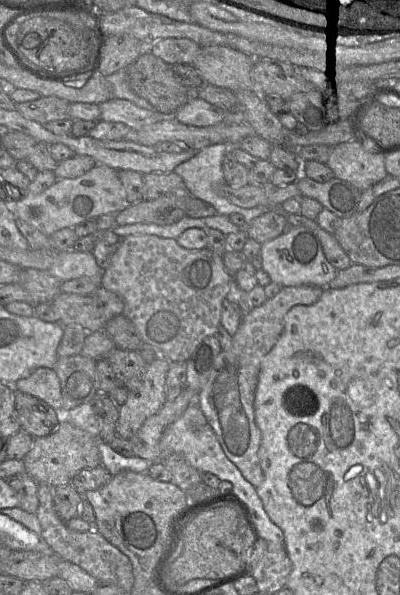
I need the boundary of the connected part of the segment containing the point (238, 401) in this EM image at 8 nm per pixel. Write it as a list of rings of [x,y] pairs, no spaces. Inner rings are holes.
[[[314,285],[283,287],[274,297],[245,314],[232,336],[231,347],[221,350],[215,358],[213,370],[197,394],[196,404],[204,413],[223,452],[256,488],[263,482],[263,471],[258,457],[261,431],[255,422],[254,412],[261,361],[281,335],[286,313],[296,305],[314,304],[323,291],[323,287]]]

